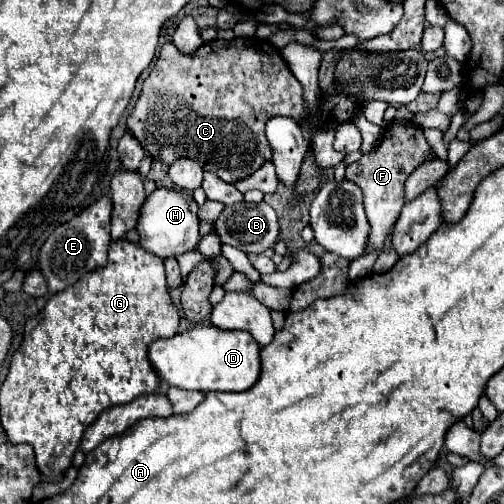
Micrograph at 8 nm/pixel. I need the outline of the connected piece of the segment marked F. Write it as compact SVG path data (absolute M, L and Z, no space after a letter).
M393 122L385 128L385 132L379 140L379 146L375 150L365 154L359 162L347 166L345 178L361 188L367 220L371 224L367 252L379 250L385 244L385 238L391 232L391 226L399 218L399 212L405 204L403 184L405 184L407 176L425 160L429 150L431 148L429 148L429 144L423 136L423 130L419 126L415 126L413 122Z

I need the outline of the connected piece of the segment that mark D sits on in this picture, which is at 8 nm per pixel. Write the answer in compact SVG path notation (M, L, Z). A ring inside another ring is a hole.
M195 324L171 338L159 338L149 348L149 360L169 386L201 392L243 392L249 390L261 374L261 346L243 330L221 330L213 324Z

